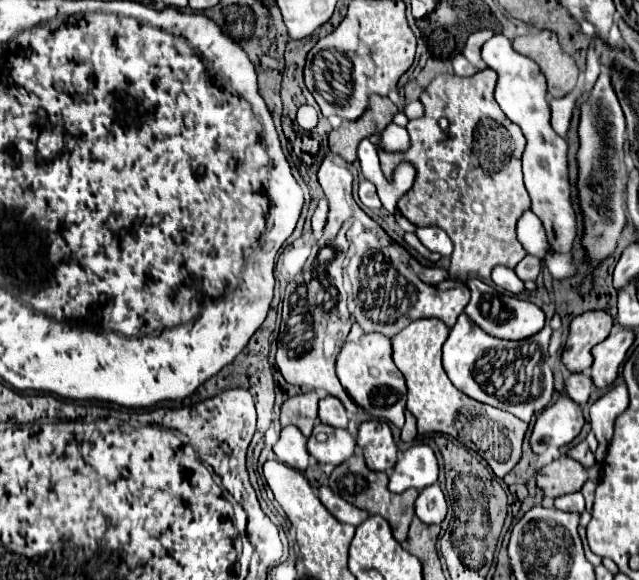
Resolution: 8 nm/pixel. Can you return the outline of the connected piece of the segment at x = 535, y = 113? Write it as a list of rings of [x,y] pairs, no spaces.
[[[496,34],[482,46],[482,58],[484,62],[498,72],[498,84],[496,84],[496,102],[504,110],[504,114],[522,128],[528,144],[522,154],[522,172],[524,172],[524,184],[532,198],[532,212],[542,220],[550,248],[554,252],[570,252],[576,238],[578,238],[578,226],[576,226],[576,210],[572,202],[572,188],[568,180],[568,142],[560,138],[552,126],[550,126],[550,106],[546,102],[546,78],[540,70],[540,66],[522,56],[516,54],[512,48],[512,42]]]

